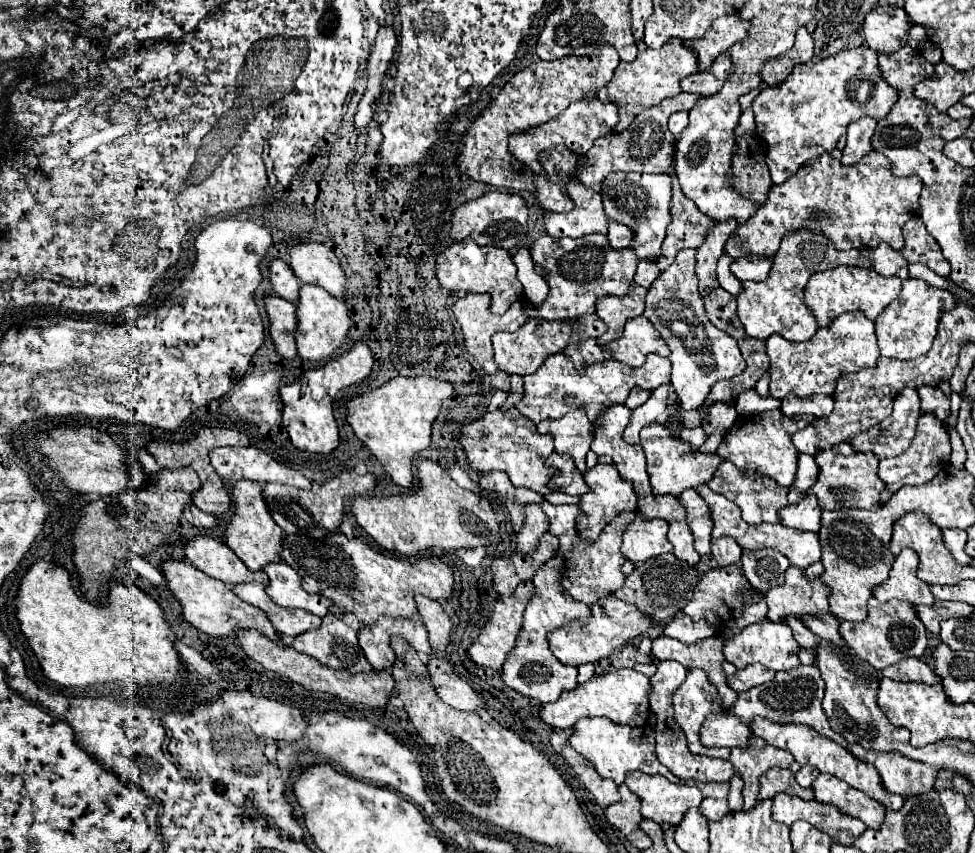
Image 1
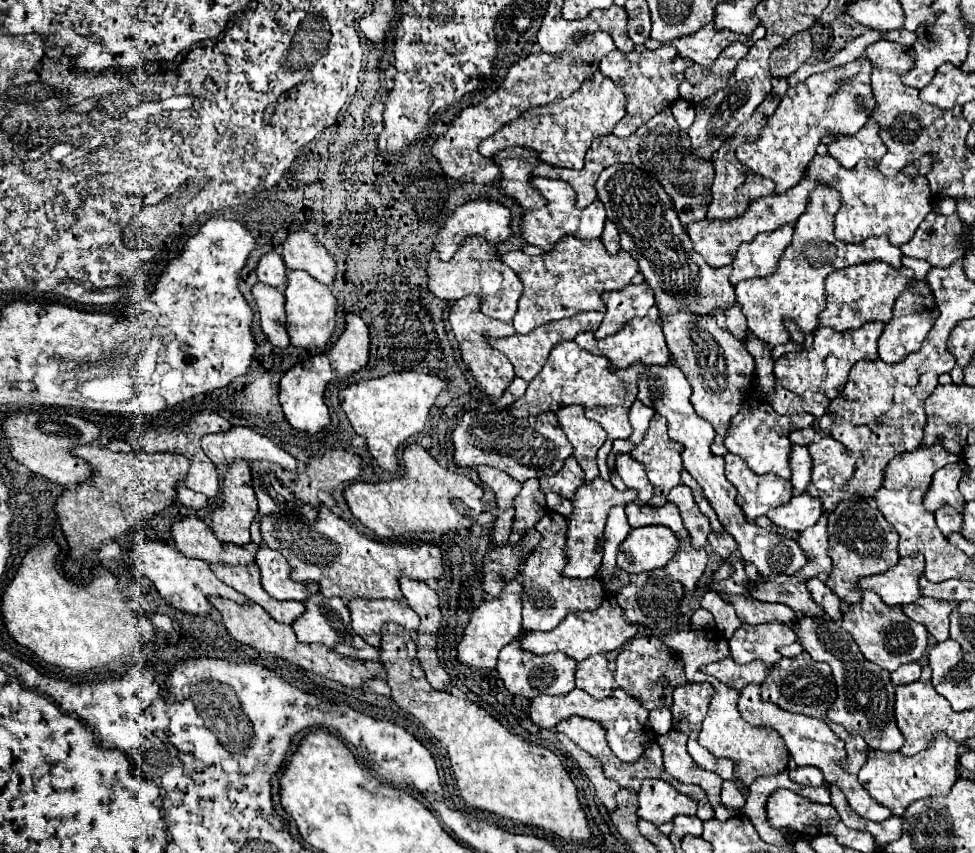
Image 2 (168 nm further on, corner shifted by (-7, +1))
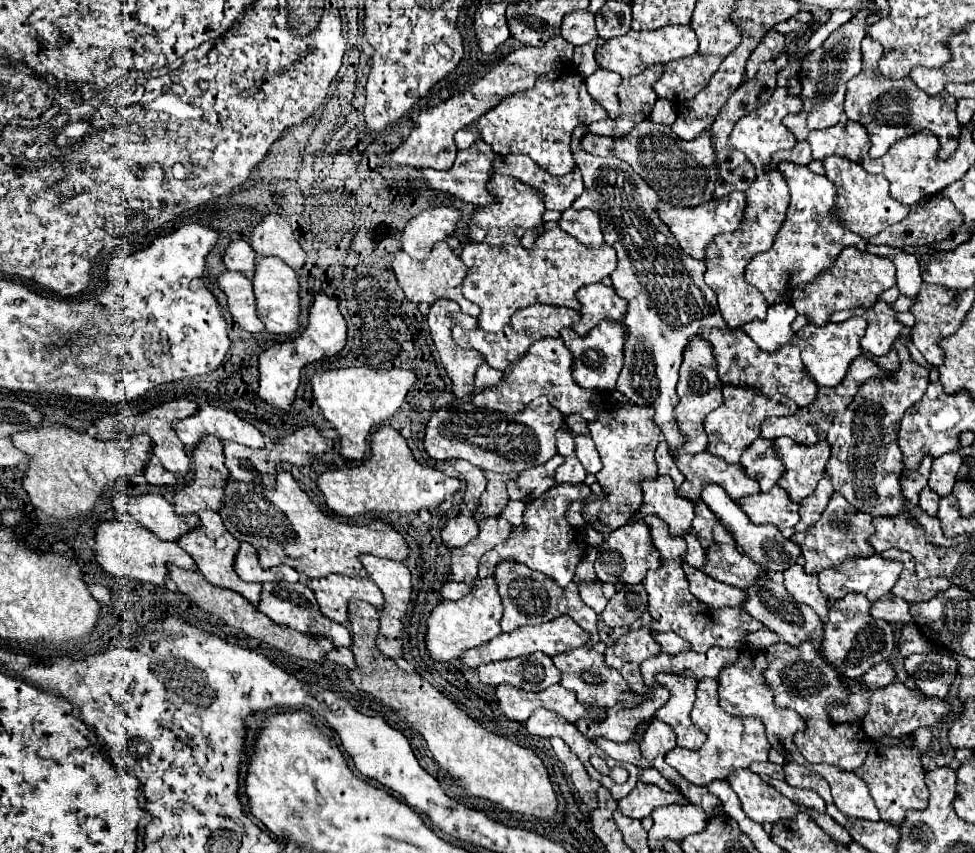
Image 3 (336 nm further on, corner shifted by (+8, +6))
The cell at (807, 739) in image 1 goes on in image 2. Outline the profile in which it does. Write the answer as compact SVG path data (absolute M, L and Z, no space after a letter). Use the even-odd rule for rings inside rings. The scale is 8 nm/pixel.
M748 684L748 688L744 688L740 692L740 700L738 700L738 710L742 714L742 718L752 724L752 726L768 726L768 728L774 728L782 738L784 738L784 744L786 748L790 750L790 756L792 760L798 764L798 766L816 766L822 770L824 774L824 780L828 784L834 784L838 786L844 796L848 798L848 804L864 818L868 820L886 820L892 816L890 808L882 806L880 802L876 802L872 796L868 796L868 792L864 792L862 784L858 782L856 774L850 774L844 770L844 762L846 762L846 748L844 748L844 742L830 730L830 726L824 722L824 720L816 720L816 718L808 718L808 716L802 716L802 714L790 714L786 710L782 710L780 706L776 704L770 704L770 702L762 702L760 700L760 688L758 684Z

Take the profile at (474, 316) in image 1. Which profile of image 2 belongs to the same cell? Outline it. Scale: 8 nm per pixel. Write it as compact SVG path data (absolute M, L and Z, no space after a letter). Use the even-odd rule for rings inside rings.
M464 296L460 300L454 302L454 306L450 308L450 324L452 330L456 334L456 340L460 342L460 350L462 350L462 358L466 360L466 364L470 366L474 378L478 380L480 388L490 396L490 398L500 398L504 394L504 390L510 386L512 378L514 378L514 368L510 364L510 360L504 354L494 354L494 348L486 342L486 338L504 338L504 336L512 336L516 334L516 330L512 328L512 324L494 320L490 316L486 316L480 310L482 298L480 296Z

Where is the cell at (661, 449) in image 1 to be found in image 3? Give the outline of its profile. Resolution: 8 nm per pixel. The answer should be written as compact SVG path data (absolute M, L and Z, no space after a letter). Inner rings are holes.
M633 403L601 411L595 421L587 423L587 427L603 461L603 469L597 473L597 481L605 495L597 501L583 505L583 519L605 537L611 531L627 525L635 511L641 507L639 483L641 479L657 475L653 453L661 439L661 429L653 421L653 407L641 407Z

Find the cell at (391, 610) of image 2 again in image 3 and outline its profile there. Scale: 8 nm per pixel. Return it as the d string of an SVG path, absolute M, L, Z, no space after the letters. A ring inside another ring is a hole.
M325 575L325 577L311 577L311 579L305 579L305 585L315 593L315 599L321 607L321 613L337 623L343 623L343 625L349 625L345 623L347 619L347 605L349 605L349 599L361 599L361 601L367 601L371 603L373 607L381 609L381 603L383 603L383 595L379 591L379 587L369 579L369 577L349 577L349 575Z

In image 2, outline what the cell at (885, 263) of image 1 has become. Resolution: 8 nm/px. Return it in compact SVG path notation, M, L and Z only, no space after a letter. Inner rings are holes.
M820 186L812 192L806 212L798 218L794 226L794 236L790 246L786 248L784 256L780 258L778 272L766 278L752 278L742 280L736 284L736 300L742 306L742 312L748 320L748 328L756 334L762 342L770 346L788 344L790 334L784 326L784 318L792 320L804 334L812 334L820 328L820 314L826 310L826 294L824 292L808 292L822 288L824 278L834 272L836 268L846 268L852 264L866 264L866 262L886 262L892 268L902 268L902 252L900 248L892 246L888 238L868 238L860 244L844 244L834 236L834 214L838 206L838 192Z

